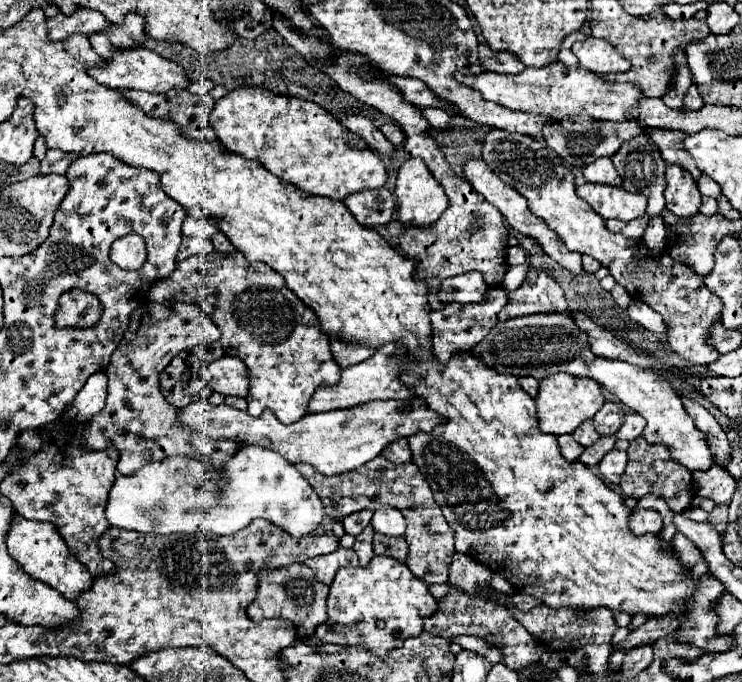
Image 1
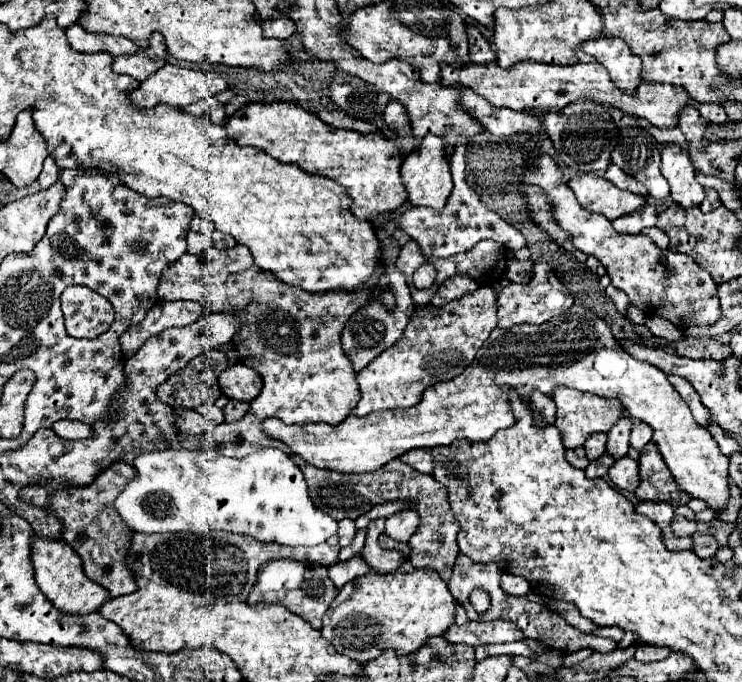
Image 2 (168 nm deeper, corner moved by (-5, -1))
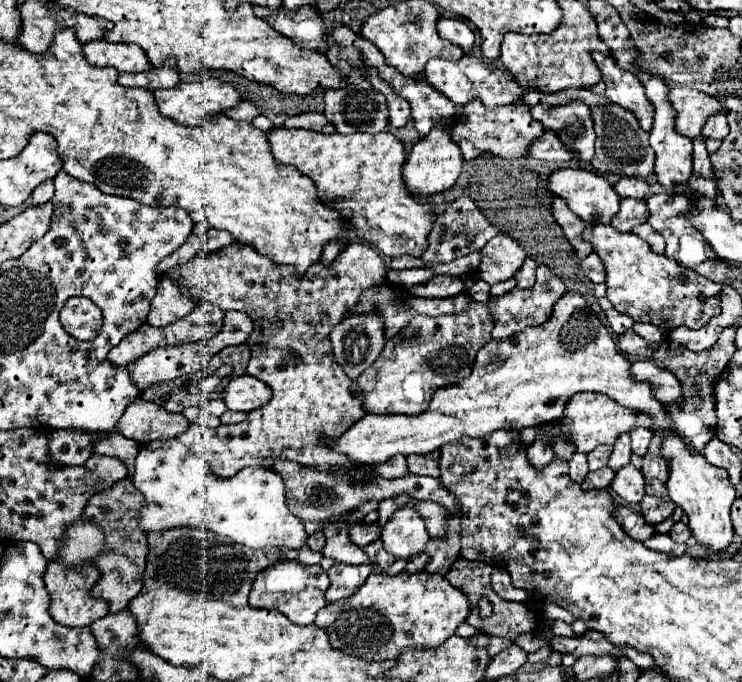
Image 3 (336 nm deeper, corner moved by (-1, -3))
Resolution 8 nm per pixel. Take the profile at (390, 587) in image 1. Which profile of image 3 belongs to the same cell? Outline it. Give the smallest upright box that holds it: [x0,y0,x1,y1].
[315,573,467,661]

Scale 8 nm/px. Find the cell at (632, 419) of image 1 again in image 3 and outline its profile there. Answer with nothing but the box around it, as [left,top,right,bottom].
[631,429,653,455]

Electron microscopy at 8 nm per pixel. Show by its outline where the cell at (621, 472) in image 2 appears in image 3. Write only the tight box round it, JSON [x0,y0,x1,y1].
[611,465,643,503]

